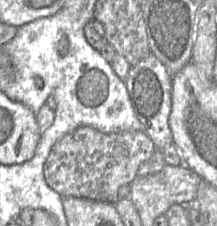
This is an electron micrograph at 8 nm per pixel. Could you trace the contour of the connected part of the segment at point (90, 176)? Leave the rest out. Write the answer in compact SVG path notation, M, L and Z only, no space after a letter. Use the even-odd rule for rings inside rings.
M80 126L60 138L44 164L46 183L62 197L72 196L115 204L118 190L138 175L140 165L156 147L144 131L127 130L103 133L90 126Z

